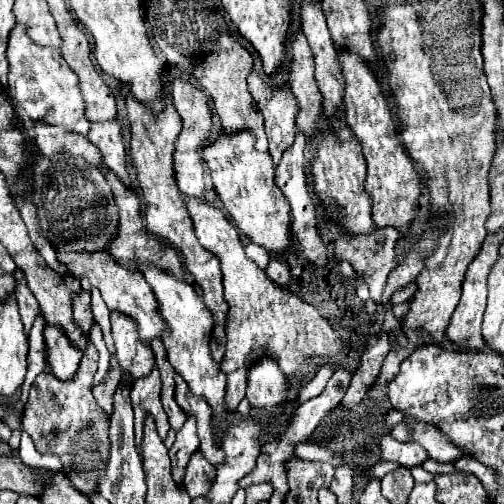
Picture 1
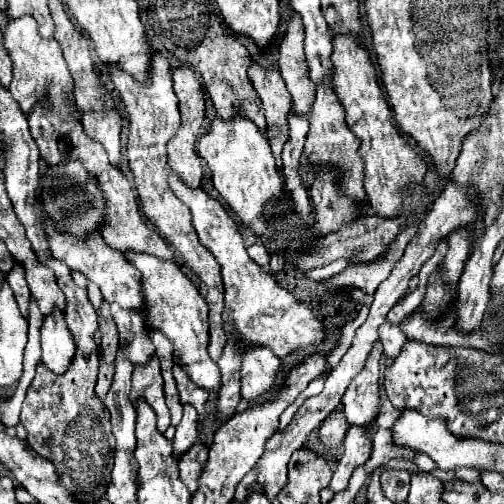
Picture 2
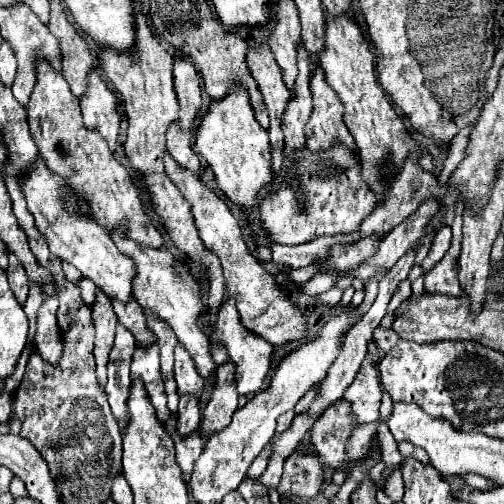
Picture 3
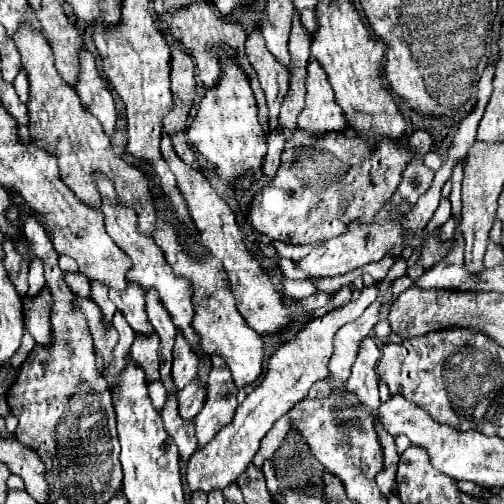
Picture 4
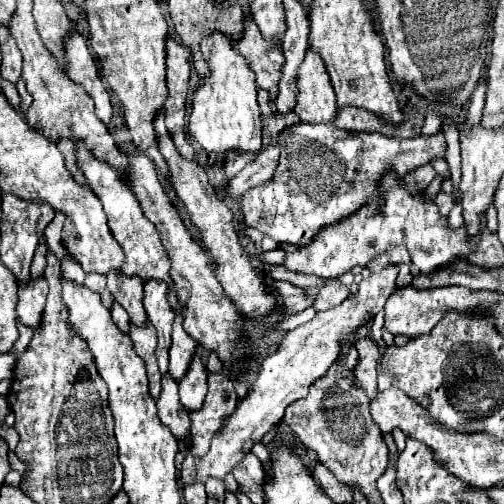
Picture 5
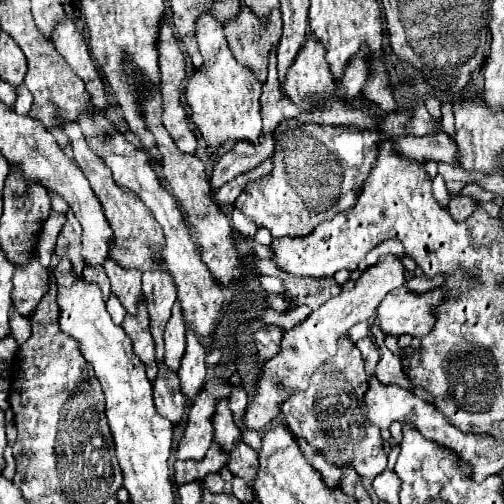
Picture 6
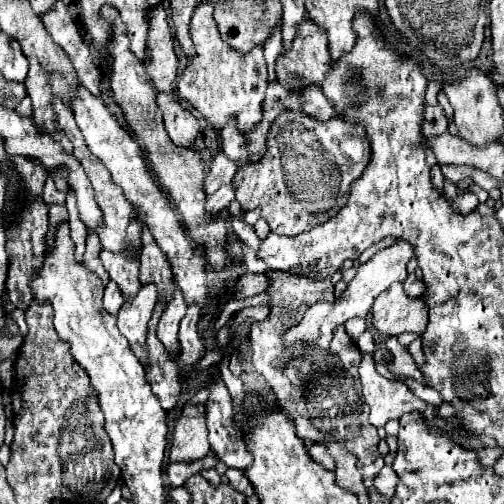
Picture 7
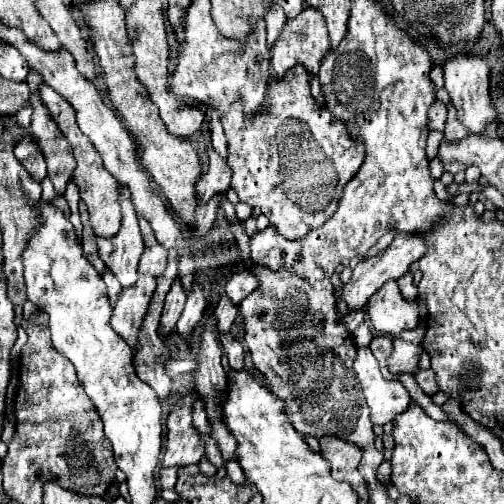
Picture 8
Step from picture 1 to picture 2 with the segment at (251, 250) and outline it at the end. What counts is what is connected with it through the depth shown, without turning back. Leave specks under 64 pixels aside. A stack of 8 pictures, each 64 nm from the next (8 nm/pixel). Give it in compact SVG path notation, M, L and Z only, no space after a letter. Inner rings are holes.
M256 242L247 249L248 255L260 266L267 266L270 262L270 254L262 242Z

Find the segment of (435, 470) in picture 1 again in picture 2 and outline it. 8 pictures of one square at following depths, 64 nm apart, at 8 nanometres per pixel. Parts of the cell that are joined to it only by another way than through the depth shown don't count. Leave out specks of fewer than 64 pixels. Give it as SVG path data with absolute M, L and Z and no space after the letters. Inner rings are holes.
M417 451L413 462L417 464L418 468L422 471L429 472L437 468L435 462L427 454L420 451Z

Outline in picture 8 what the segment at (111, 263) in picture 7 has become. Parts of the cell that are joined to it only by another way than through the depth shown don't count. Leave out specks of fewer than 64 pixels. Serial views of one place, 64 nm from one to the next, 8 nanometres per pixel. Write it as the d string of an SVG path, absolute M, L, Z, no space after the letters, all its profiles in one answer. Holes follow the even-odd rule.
M120 188L120 206L124 208L124 224L116 238L112 240L96 240L98 254L104 260L106 268L116 274L122 288L136 286L138 280L138 260L144 250L140 226L136 214L132 212L132 204L128 200L128 192Z

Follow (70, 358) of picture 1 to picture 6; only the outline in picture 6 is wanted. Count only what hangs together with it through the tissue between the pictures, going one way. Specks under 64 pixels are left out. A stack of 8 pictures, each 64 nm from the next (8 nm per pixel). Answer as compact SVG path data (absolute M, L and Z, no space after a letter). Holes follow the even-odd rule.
M36 254L32 256L32 264L28 268L16 268L14 272L14 308L20 316L30 318L36 310L42 296L48 292L48 272L40 266Z

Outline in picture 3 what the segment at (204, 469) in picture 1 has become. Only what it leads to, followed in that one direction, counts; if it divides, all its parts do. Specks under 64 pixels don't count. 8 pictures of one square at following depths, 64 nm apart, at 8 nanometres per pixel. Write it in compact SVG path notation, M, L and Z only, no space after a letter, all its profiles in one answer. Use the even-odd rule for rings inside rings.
M170 416L168 424L166 424L166 430L168 430L168 434L172 436L172 440L176 444L176 462L180 466L180 470L182 470L182 480L188 484L190 478L192 478L194 462L202 454L206 440L200 438L196 432L192 436L188 436L188 438L180 438L178 432L176 432L176 416Z

